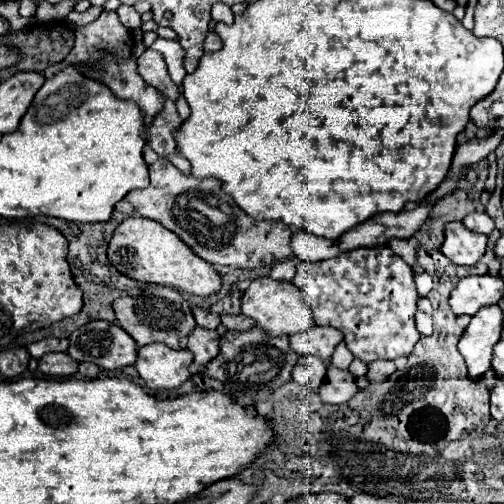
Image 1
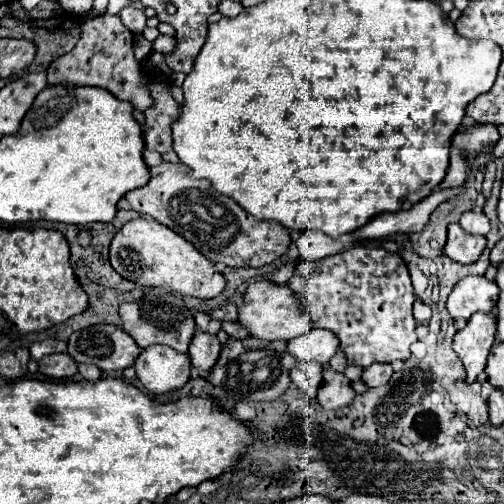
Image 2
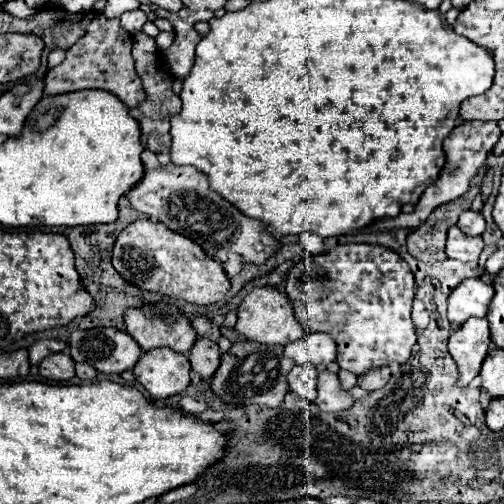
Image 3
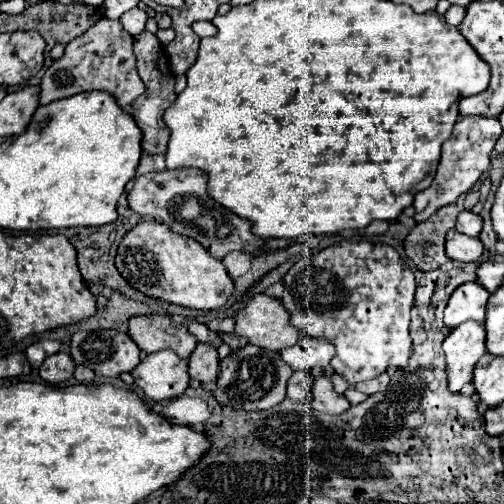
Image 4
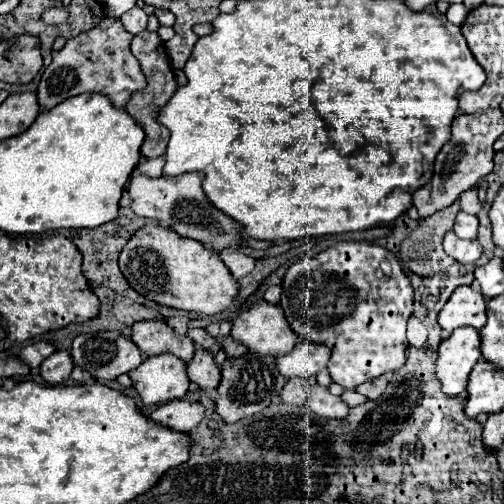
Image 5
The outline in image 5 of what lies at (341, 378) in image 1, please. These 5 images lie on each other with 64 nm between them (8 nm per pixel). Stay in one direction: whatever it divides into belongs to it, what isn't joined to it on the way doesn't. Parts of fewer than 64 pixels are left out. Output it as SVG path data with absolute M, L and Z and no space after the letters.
M318 384L310 388L306 406L312 412L316 412L318 416L322 416L322 418L334 418L334 420L342 420L348 414L348 410L350 410L338 396L332 396L328 392L328 388L322 388Z

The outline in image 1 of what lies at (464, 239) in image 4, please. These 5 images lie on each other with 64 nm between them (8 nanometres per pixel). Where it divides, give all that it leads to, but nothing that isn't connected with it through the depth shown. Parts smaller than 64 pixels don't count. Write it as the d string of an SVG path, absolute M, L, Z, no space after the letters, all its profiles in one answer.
M462 222L446 224L446 238L440 252L460 266L474 266L486 250L486 236L464 228Z

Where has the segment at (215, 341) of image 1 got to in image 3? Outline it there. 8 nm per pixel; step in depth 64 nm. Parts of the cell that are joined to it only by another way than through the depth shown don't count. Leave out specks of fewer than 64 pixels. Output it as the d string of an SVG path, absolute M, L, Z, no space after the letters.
M196 340L196 344L190 350L190 364L192 370L196 374L200 374L206 382L210 382L210 378L214 376L214 372L220 366L220 352L218 352L218 344L212 340Z

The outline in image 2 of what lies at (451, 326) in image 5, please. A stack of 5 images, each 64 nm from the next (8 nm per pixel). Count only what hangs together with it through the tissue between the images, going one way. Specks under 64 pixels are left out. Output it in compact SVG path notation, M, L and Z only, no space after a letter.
M466 276L450 292L446 306L454 320L468 320L476 312L492 312L492 308L496 308L496 296L496 282L484 276Z

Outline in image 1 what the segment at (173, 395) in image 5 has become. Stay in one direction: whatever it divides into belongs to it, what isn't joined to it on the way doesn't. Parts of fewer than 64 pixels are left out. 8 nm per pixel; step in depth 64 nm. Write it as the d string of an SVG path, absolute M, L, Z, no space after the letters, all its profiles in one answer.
M148 344L144 348L138 348L138 360L134 366L140 378L144 380L144 384L150 390L158 392L158 390L170 390L182 386L190 378L190 370L188 370L190 362L192 362L192 352L188 350L172 350L164 344Z

